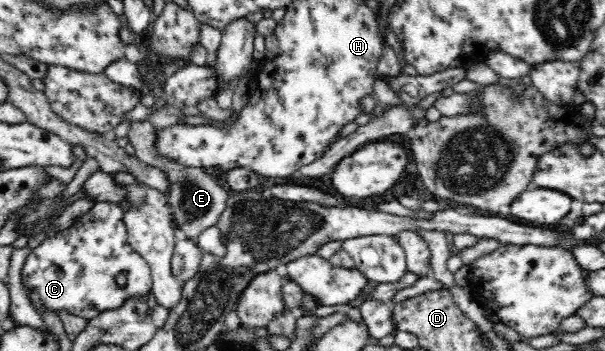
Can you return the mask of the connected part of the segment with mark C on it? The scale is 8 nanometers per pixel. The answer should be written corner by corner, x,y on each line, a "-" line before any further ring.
112,202
94,203
92,208
70,227
50,235
40,245
31,249
23,262
20,280
38,314
43,317
47,311
59,314
64,310
90,320
104,311
121,308
126,300
138,299
152,292
150,266
129,244
128,232
123,222
124,212
124,209

